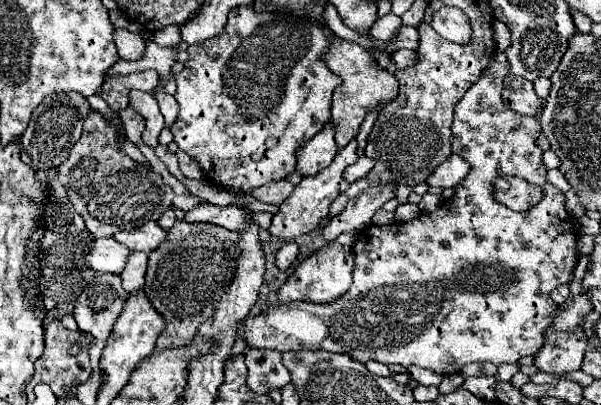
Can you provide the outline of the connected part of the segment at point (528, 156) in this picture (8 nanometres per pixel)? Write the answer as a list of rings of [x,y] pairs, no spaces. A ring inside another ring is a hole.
[[[499,54],[481,74],[481,80],[477,84],[473,84],[469,88],[469,92],[461,98],[461,102],[455,108],[455,118],[453,118],[453,138],[451,138],[451,148],[455,154],[459,154],[461,158],[465,158],[471,164],[471,172],[467,174],[467,178],[455,186],[455,196],[447,202],[443,202],[435,212],[423,212],[419,218],[411,220],[411,222],[393,222],[387,226],[367,226],[365,230],[361,230],[357,234],[357,242],[353,246],[353,256],[355,256],[355,270],[353,270],[353,284],[349,288],[347,294],[343,294],[339,300],[331,302],[331,304],[313,304],[313,302],[291,302],[291,304],[279,304],[275,308],[267,308],[257,316],[249,316],[239,324],[239,332],[243,332],[247,344],[251,348],[273,348],[279,352],[287,352],[287,350],[329,350],[329,352],[341,352],[341,354],[349,354],[351,358],[355,358],[357,362],[365,364],[367,360],[377,360],[383,364],[401,364],[401,366],[421,366],[427,370],[433,370],[437,374],[443,376],[451,376],[451,374],[459,374],[459,370],[469,364],[469,362],[493,362],[493,364],[503,364],[503,362],[511,362],[517,364],[519,358],[523,356],[533,356],[541,344],[543,344],[543,332],[545,328],[551,324],[551,312],[555,308],[553,300],[549,298],[549,294],[565,282],[573,280],[573,270],[577,264],[577,248],[575,248],[575,224],[573,218],[567,214],[565,210],[565,196],[563,192],[559,192],[555,186],[551,186],[545,180],[545,166],[541,160],[541,150],[537,146],[537,136],[541,134],[539,130],[539,120],[535,116],[525,116],[525,114],[517,114],[513,112],[509,106],[503,104],[501,100],[501,86],[503,86],[503,78],[509,74],[509,62],[503,60],[505,56]],[[499,176],[517,176],[523,178],[531,184],[537,184],[539,188],[543,188],[543,198],[539,204],[535,204],[533,208],[525,210],[525,212],[513,212],[511,208],[505,208],[503,204],[499,204],[493,196],[493,182]]]

